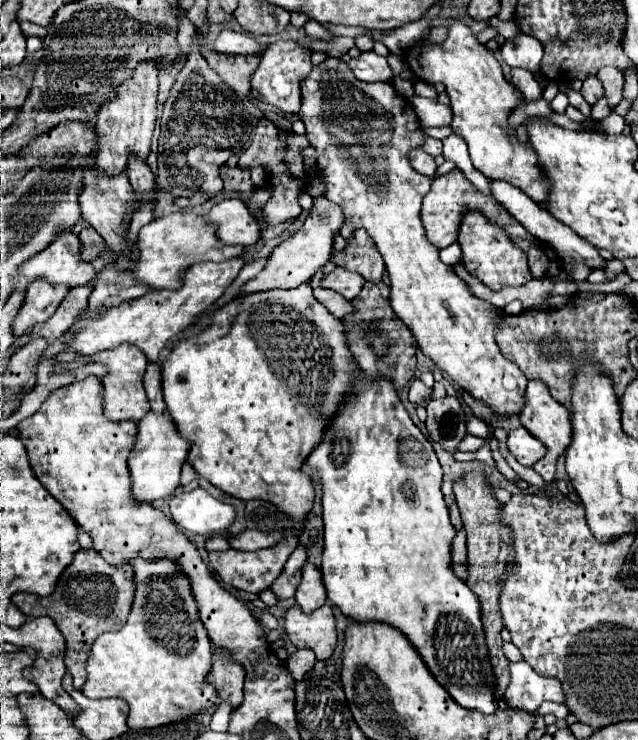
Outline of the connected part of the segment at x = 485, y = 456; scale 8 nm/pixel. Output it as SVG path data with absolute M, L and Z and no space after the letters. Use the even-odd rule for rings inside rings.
M486 440L486 444L484 444L480 450L476 450L476 452L454 452L454 460L480 460L480 462L486 464L486 466L494 466L488 440Z

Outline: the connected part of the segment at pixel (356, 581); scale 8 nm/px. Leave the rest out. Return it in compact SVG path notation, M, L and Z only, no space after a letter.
M360 376L354 394L340 406L338 416L324 432L320 446L308 456L306 464L322 476L324 506L324 554L322 578L328 600L354 622L386 622L400 630L454 702L468 710L494 714L496 678L490 664L484 626L480 620L478 596L452 572L454 526L440 492L442 468L432 444L410 420L390 382L370 382Z

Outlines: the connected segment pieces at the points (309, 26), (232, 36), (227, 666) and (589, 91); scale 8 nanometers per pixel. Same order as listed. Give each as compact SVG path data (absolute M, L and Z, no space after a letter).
M309 20L303 28L305 33L314 39L329 40L332 37L324 25L315 20Z
M222 30L216 38L216 50L222 54L254 54L256 50L266 48L248 34L238 34L232 30Z
M216 650L212 656L212 670L208 674L208 684L212 684L222 702L228 702L234 710L242 704L242 682L244 668L234 662L226 652Z
M588 76L588 78L584 80L580 92L582 92L584 100L586 100L590 106L594 106L594 104L604 96L604 86L602 86L602 82L600 82L596 76Z

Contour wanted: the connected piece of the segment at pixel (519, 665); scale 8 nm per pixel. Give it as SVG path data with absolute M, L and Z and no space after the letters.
M524 660L510 664L512 680L506 688L506 700L510 708L536 712L542 702L564 702L564 692L558 678L544 678Z

